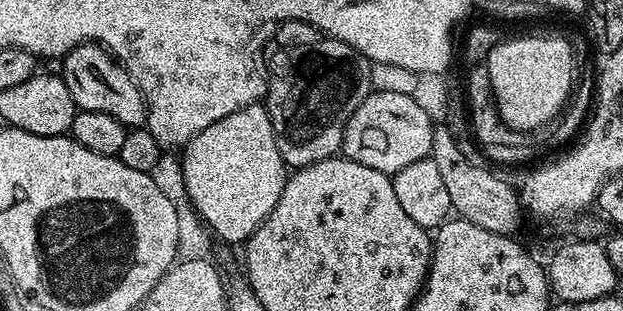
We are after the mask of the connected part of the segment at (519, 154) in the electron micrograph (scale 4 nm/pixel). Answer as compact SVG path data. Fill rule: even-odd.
M476 64L469 70L472 71L468 74L468 90L466 89L466 121L470 127L471 137L474 142L476 138L481 152L489 158L489 160L487 159L489 163L501 162L504 166L516 166L519 162L532 164L553 152L563 151L581 133L594 106L593 79L584 78L581 82L579 79L570 95L570 108L557 114L541 129L515 130L502 120L502 116L498 112L494 92L490 88L490 72L487 65Z

